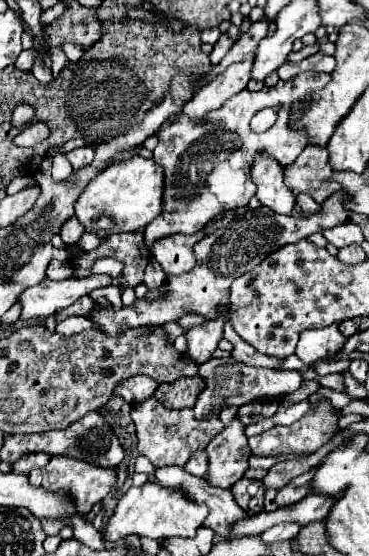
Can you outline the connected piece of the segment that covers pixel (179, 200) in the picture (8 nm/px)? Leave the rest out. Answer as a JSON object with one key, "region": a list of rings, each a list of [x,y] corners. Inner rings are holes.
{"region":[[[302,72],[286,82],[280,80],[272,88],[262,88],[260,92],[242,90],[224,102],[224,106],[210,110],[204,118],[180,114],[178,120],[164,124],[158,132],[160,142],[154,150],[154,160],[166,172],[164,210],[150,226],[146,226],[144,244],[150,248],[154,240],[178,232],[196,234],[220,212],[246,206],[256,194],[256,184],[252,184],[250,178],[256,154],[266,154],[278,164],[290,166],[306,148],[306,140],[302,140],[302,136],[294,136],[294,132],[286,128],[290,104],[312,90],[322,90],[328,82],[330,74],[326,72]],[[264,108],[278,108],[278,120],[270,130],[256,134],[250,130],[250,120]]]}

